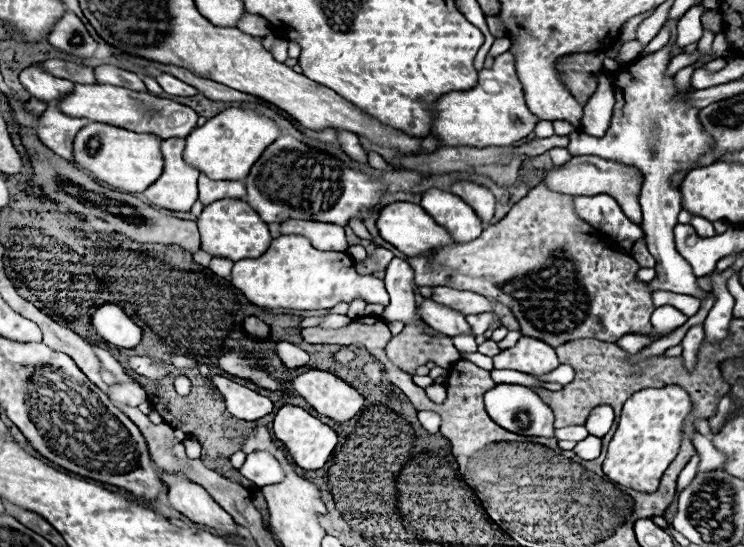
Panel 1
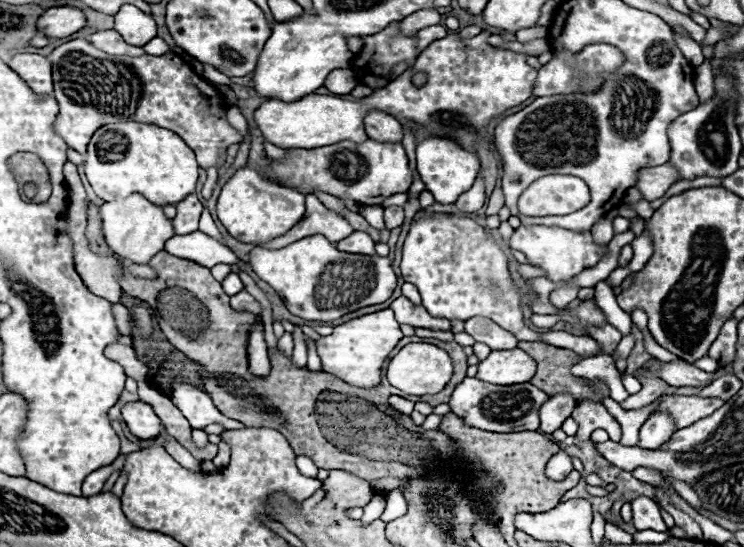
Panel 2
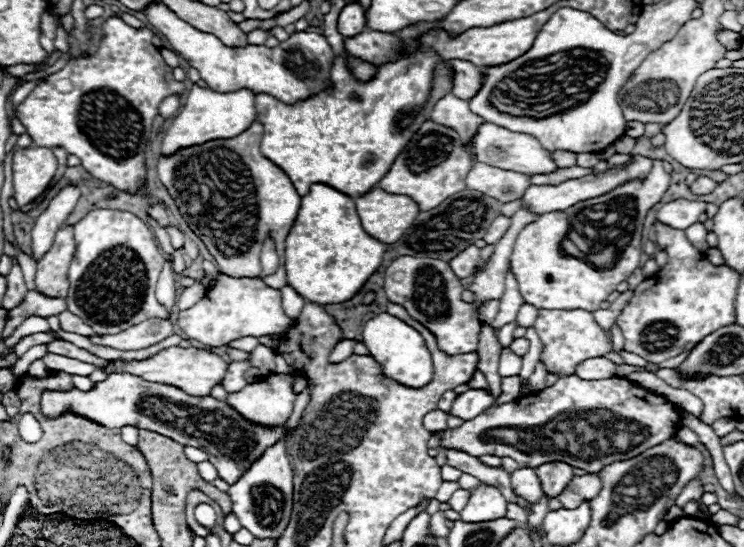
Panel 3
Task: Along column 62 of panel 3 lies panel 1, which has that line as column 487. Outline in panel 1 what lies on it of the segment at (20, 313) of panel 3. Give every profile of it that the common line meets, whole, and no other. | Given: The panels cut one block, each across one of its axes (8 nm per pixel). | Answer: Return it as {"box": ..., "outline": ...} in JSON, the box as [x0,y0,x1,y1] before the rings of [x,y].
{"box":[430,286,492,316],"outline":[[[436,286],[430,298],[442,306],[448,306],[448,308],[464,314],[464,316],[492,310],[492,302],[488,298],[468,292],[468,290],[454,290],[448,286]]]}

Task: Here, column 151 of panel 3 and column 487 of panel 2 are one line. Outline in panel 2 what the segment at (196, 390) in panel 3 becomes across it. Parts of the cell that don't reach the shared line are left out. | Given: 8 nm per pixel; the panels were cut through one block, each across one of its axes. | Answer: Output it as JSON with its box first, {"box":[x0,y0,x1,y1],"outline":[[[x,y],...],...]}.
{"box":[476,348,536,386],"outline":[[[520,348],[514,350],[492,350],[490,356],[478,364],[476,378],[510,386],[510,384],[524,384],[536,374],[536,362]]]}

